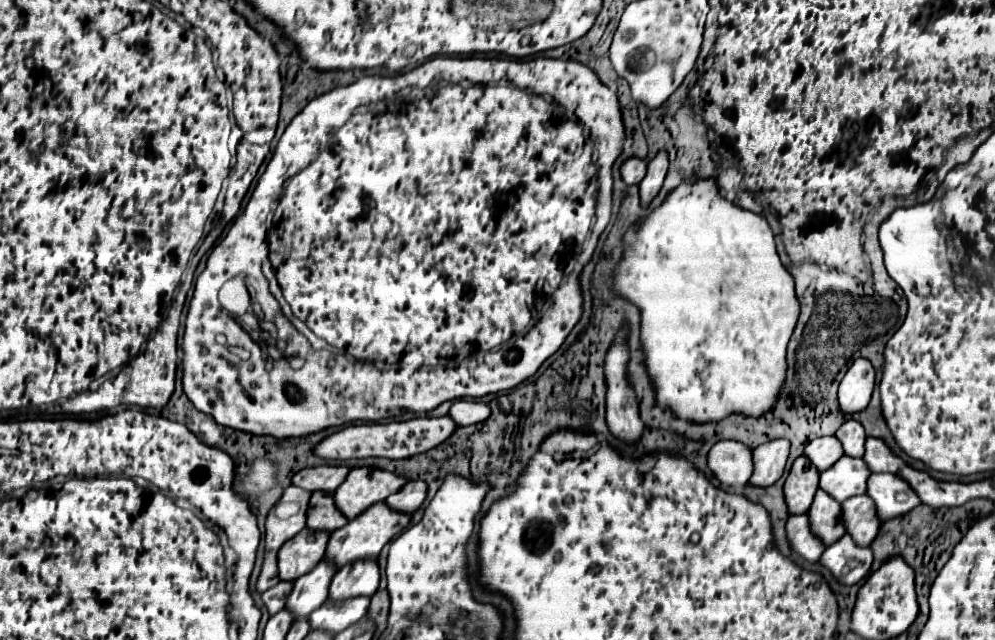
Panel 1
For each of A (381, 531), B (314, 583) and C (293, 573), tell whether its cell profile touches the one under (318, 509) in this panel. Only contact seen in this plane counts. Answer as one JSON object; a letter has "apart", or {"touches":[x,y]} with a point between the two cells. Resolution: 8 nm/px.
{"A":{"touches":[340,527]},"B":"apart","C":{"touches":[318,529]}}

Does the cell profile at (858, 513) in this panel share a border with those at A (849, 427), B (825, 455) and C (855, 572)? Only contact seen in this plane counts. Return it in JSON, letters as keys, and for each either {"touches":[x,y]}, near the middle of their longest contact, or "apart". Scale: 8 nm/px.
{"A":"apart","B":"apart","C":{"touches":[855,542]}}

